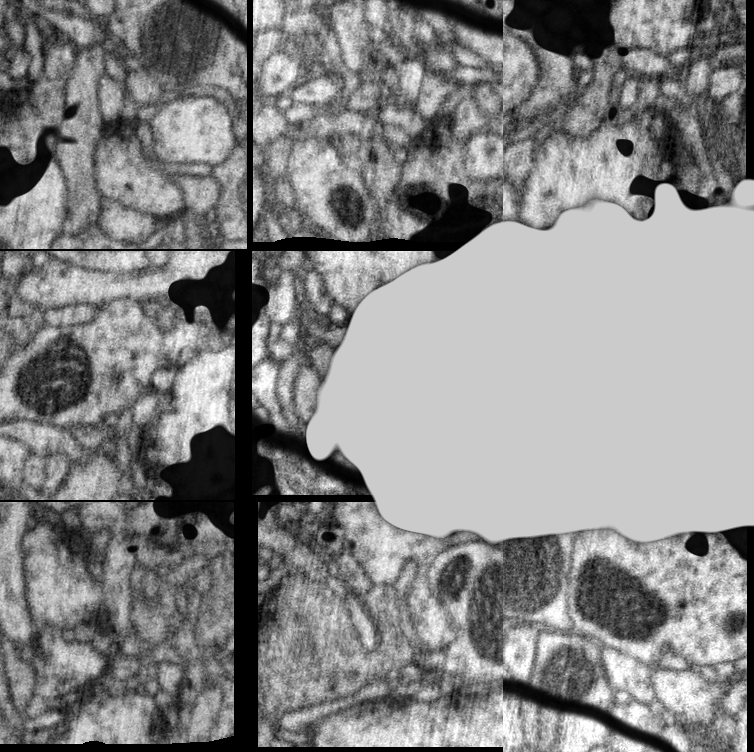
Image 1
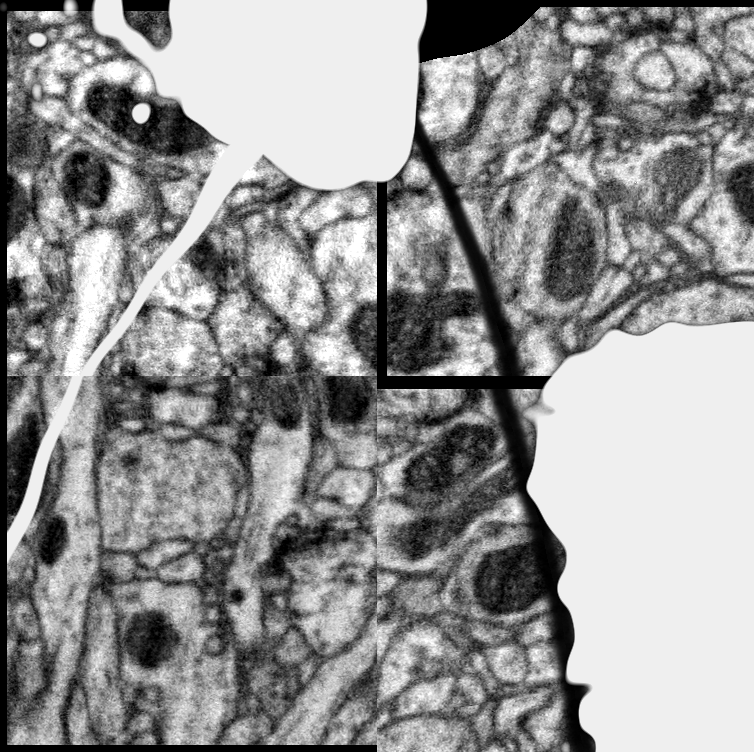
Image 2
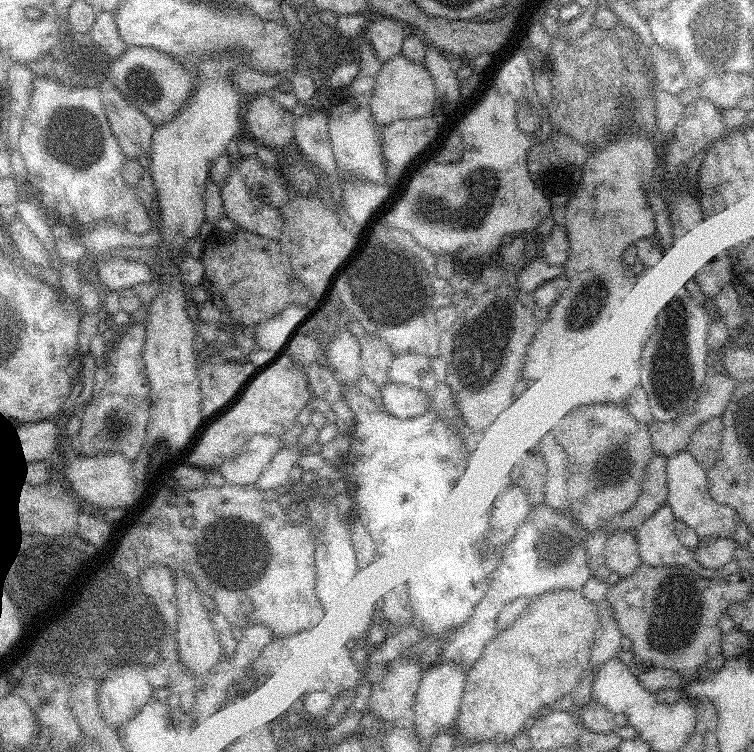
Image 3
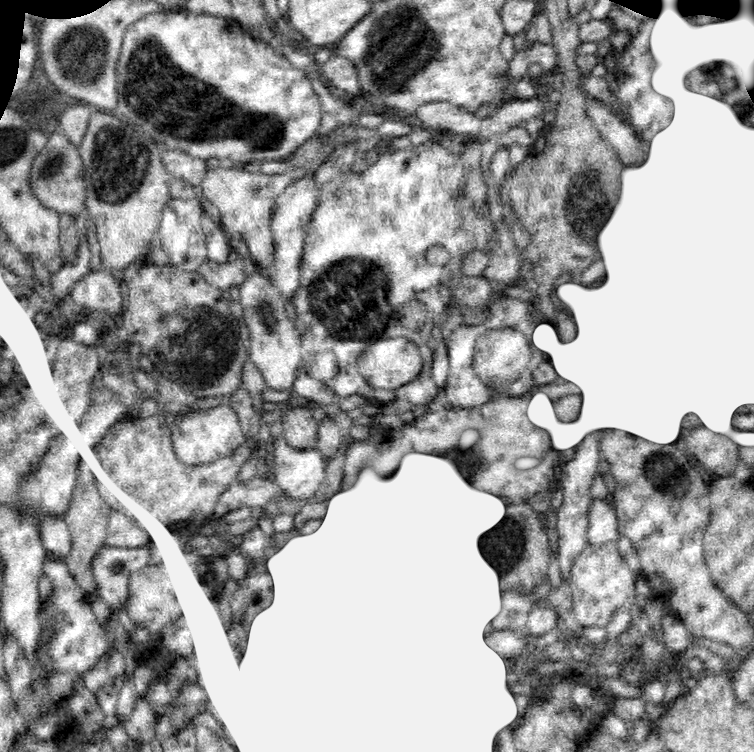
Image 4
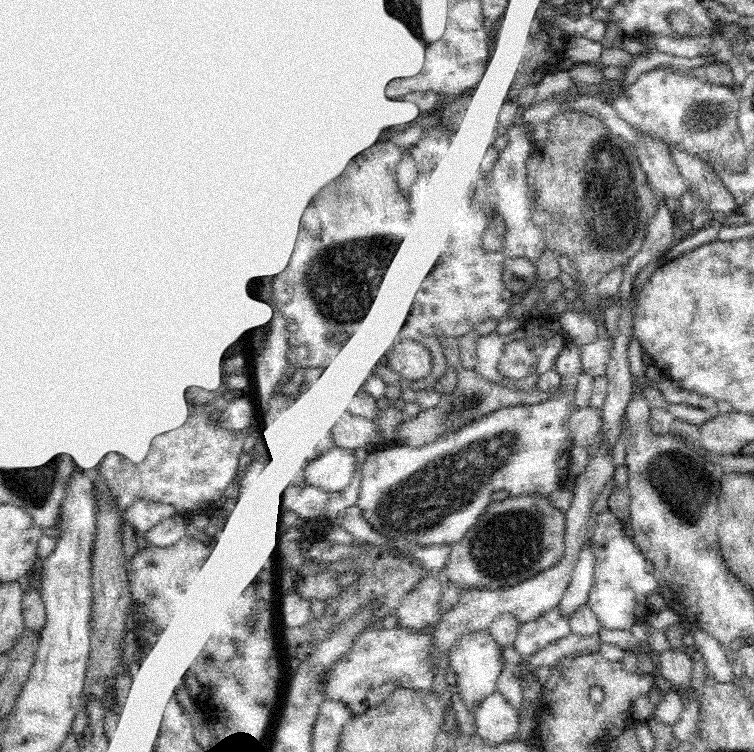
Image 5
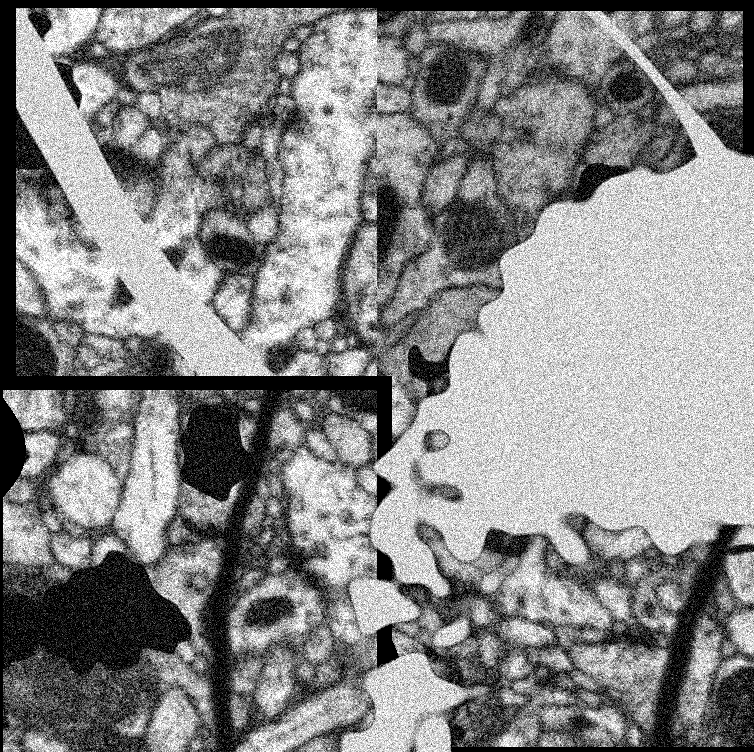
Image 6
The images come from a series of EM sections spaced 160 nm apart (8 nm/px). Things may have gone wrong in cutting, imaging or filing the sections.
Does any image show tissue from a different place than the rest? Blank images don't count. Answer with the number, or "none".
none

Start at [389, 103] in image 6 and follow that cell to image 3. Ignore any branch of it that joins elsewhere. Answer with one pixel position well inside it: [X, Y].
[402, 403]

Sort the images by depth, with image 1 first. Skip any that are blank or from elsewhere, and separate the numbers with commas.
1, 4, 5, 2, 3, 6

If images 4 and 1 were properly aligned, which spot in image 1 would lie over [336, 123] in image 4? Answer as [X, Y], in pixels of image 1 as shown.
[544, 79]

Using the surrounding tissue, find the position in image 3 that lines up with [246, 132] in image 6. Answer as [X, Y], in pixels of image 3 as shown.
[547, 48]

